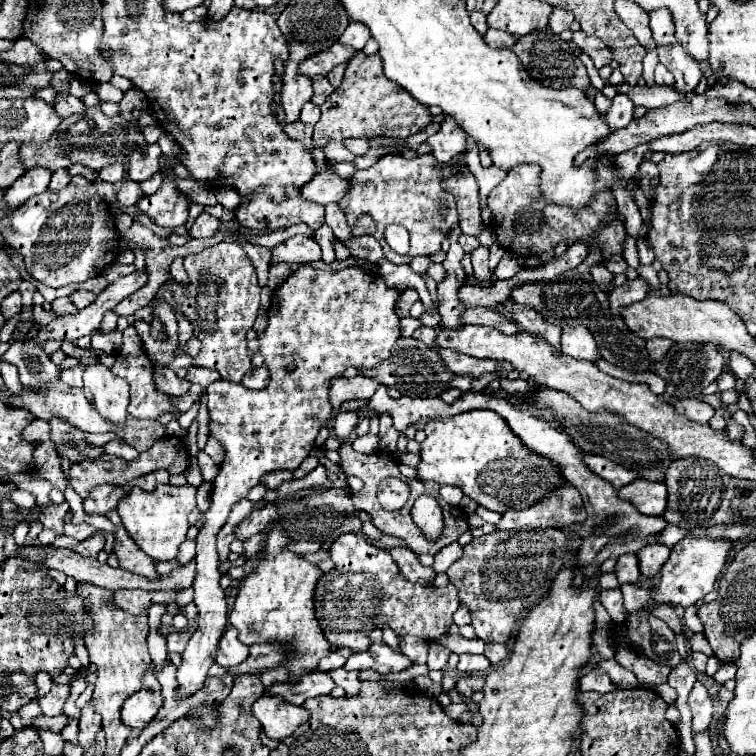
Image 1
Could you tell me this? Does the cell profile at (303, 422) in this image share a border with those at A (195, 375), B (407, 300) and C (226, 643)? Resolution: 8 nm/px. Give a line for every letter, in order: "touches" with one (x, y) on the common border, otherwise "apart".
A: touches (212, 382)
B: touches (395, 308)
C: touches (218, 642)

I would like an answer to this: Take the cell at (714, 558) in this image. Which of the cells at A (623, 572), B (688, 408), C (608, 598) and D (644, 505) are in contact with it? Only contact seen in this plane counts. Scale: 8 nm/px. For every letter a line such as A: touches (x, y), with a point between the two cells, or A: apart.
A: touches (629, 583)
B: apart
C: touches (622, 600)
D: apart

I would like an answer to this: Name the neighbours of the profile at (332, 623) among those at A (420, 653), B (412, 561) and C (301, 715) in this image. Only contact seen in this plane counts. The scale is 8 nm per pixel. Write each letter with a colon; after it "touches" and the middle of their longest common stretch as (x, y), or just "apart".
A: touches (415, 636)
B: touches (403, 575)
C: apart

